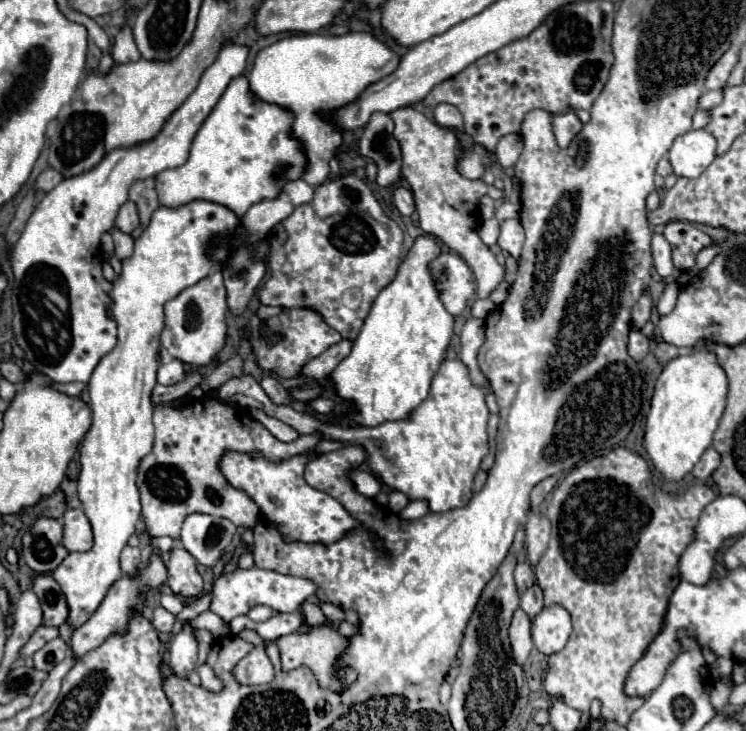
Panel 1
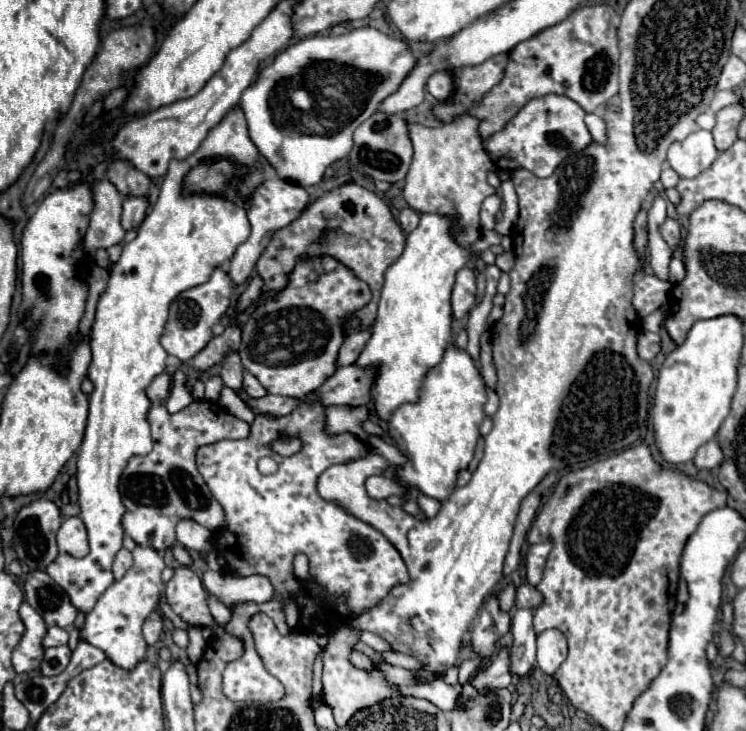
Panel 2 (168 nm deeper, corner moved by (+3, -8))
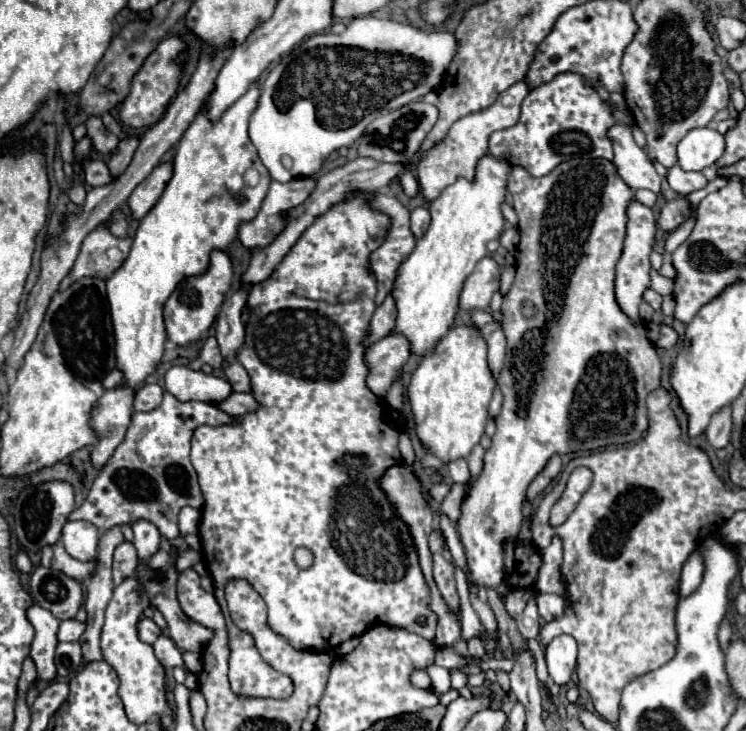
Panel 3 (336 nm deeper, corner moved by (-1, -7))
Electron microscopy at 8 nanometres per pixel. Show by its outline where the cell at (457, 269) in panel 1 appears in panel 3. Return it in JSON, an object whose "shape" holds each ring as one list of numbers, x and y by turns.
{"shape":[[485,256,475,272,465,280,459,308,461,310,485,310,491,302,491,296,499,290,499,276,501,266,495,262,493,256]]}

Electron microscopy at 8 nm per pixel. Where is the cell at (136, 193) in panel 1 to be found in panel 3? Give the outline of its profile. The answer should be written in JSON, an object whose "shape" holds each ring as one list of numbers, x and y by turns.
{"shape":[[89,116,85,120,85,126,87,126,87,138,91,140,93,148,99,150,101,154,113,154,113,148,117,148,117,136,111,134,99,116]]}

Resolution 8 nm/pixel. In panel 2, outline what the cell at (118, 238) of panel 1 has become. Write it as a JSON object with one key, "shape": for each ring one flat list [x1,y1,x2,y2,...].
{"shape":[[103,179,95,185,95,209,91,213,89,229,83,237,85,253,93,255,97,249,109,249,123,243,125,229,121,229,121,203,123,197,113,189,113,185]]}

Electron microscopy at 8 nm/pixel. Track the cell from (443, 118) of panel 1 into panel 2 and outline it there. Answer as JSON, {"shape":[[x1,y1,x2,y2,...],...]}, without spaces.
{"shape":[[435,73,429,83,427,83,427,91,439,101,439,103,445,103,449,97,451,97,451,91,453,91,453,81,447,73]]}

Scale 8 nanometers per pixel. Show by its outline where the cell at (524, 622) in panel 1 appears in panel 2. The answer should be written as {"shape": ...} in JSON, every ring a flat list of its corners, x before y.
{"shape":[[501,647,497,657,485,669,485,673,479,673,473,679,473,685,485,693,487,689,507,687,509,683,511,683,511,655,509,655,509,647]]}

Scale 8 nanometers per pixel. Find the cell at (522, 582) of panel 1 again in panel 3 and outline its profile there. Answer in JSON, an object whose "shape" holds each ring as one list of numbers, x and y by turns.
{"shape":[[537,594,537,606,545,622,561,618,565,612,565,600,557,594]]}

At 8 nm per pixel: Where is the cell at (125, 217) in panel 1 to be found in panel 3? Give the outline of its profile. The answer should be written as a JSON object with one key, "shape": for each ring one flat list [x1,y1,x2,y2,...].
{"shape":[[163,162,155,166,153,172,133,190,133,194,129,196,129,208,133,212,133,218,139,220,153,208,153,204,163,194,167,182,171,180,171,174,173,174,173,164]]}

